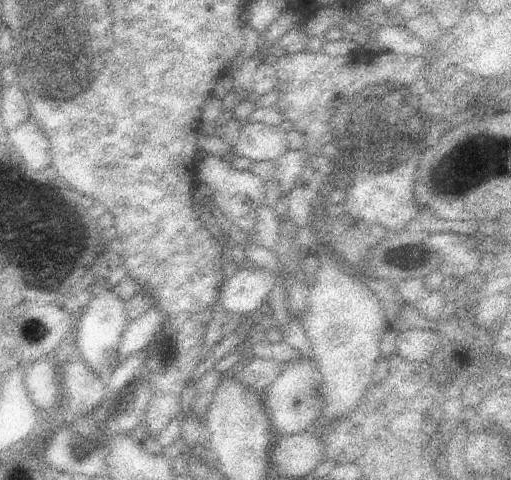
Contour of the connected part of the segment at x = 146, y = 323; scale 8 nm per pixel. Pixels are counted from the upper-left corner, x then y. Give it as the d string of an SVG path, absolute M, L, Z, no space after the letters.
M152 308L146 314L142 314L138 320L130 322L128 330L124 331L124 338L118 349L119 364L132 352L148 348L148 344L165 329L166 324L166 312L160 312L158 308Z

